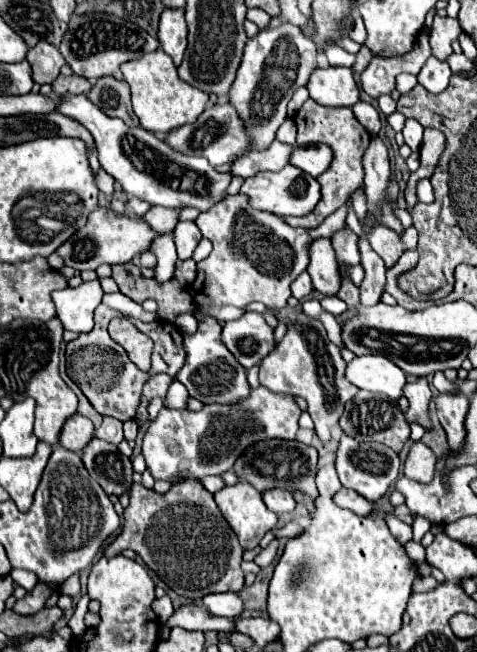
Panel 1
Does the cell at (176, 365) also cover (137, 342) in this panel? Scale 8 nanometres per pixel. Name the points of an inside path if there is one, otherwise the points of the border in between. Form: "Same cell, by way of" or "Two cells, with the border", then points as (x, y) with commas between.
Two cells, with the border (130, 318), (130, 321), (142, 333), (148, 335), (148, 337), (150, 337), (150, 339), (152, 339), (153, 341), (153, 353), (151, 354), (151, 372)

